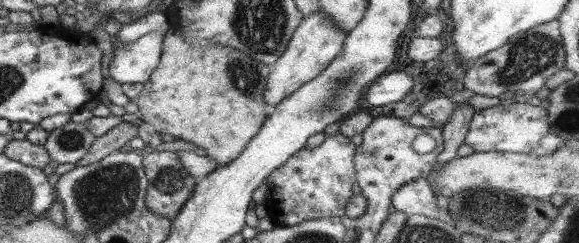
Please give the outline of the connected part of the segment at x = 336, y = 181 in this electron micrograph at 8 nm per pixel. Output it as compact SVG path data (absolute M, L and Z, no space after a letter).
M340 133L325 138L323 144L313 151L303 149L293 154L264 180L270 188L265 202L268 217L277 225L297 225L305 220L333 216L345 217L347 203L354 195L355 156L356 146Z

